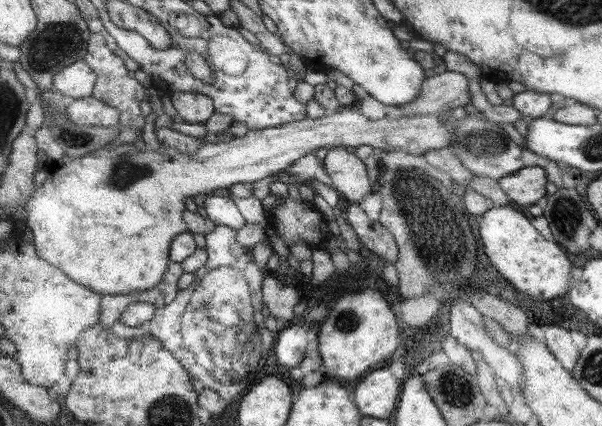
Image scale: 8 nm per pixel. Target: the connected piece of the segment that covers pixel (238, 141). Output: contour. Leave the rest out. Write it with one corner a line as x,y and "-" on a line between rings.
357,105
344,106
336,112
329,115
324,115
322,118
305,118
298,122
287,122
287,124
276,126
274,128
264,128
262,131
247,131
242,138
234,138
234,140
221,140
221,142
210,142
207,140
207,136
204,137
205,143
202,148
196,154
182,154
177,148
171,146
165,146
160,144
158,151
128,151
125,145
120,145
117,141
115,143
117,148
104,149
100,148
92,153
88,153
82,157
66,157
59,163
49,163
46,167
47,177
43,182
43,185
38,188
33,197
25,205
27,214
27,226
33,233
34,243
37,246
38,254
40,258
47,260
52,266
56,266
60,270
64,270
66,274
74,281
80,283
82,286
86,286
96,291
98,294
132,294
132,292
144,292
158,286
160,282
164,280
164,275
167,273
168,265
170,264
170,251
172,241
175,240
179,234
183,232
189,232
188,223
184,220
183,214
186,210
186,198
192,198
193,196
210,195
210,192
214,192
216,188
230,188
236,183
248,183
251,184
254,180
260,180
266,178
271,174
274,176
276,172
284,170
287,166
291,165
291,162
298,161
304,154
317,150
318,148
325,147
330,149
332,147
345,147
360,145
371,146
378,154
382,152
388,152
391,150
401,150
406,154
413,154
418,156
425,153
426,150
434,150
439,148
448,147
451,143
451,138
454,135
455,123
452,120
445,121
446,125
442,125
438,121
437,117
433,114
425,114
424,116
401,116
395,119
391,116
384,116
376,121
370,121
366,119
358,111

